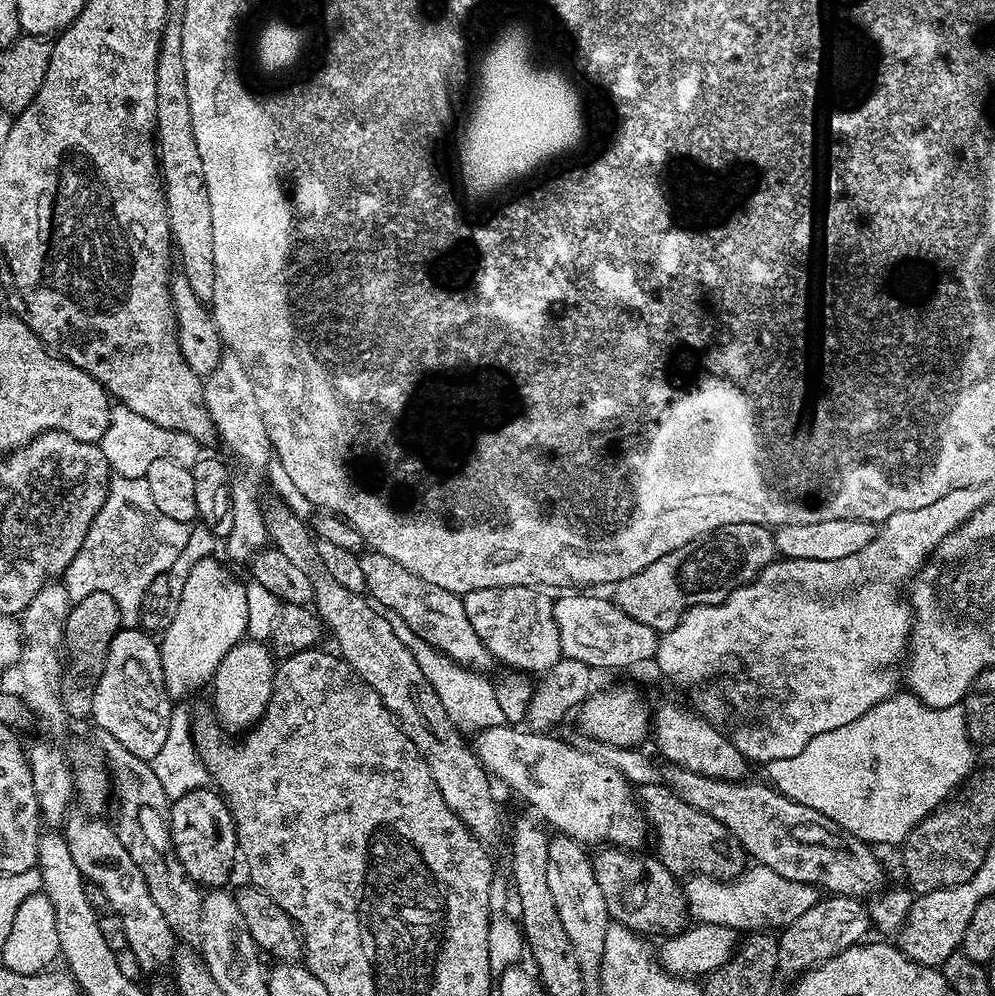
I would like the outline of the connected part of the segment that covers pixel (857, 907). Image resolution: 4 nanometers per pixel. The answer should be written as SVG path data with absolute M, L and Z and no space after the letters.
M825 895L817 899L806 914L802 914L794 923L789 924L778 936L778 969L791 978L816 967L821 960L829 960L842 950L853 948L865 939L870 932L869 909L863 899L854 896Z

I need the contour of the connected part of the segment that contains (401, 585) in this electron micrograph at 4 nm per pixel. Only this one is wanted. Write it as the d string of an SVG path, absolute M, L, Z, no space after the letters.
M365 551L359 557L365 579L366 592L372 600L382 602L386 610L394 610L418 638L422 638L430 646L434 646L442 654L449 656L454 662L463 664L481 674L487 673L488 667L494 664L494 657L479 640L478 634L466 616L466 606L457 593L442 590L442 586L434 586L434 582L426 582L426 578L418 578L418 574L410 574L406 566L398 566L394 558L386 558L386 554Z

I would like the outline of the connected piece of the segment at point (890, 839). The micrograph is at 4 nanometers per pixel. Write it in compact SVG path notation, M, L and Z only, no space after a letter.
M900 690L889 700L866 710L862 718L854 718L854 722L838 726L838 730L826 730L818 738L810 738L802 754L770 762L766 766L766 780L786 798L810 806L818 814L826 814L826 818L838 822L838 826L867 844L900 846L918 822L936 811L972 775L977 767L975 751L968 737L968 717L963 703L931 708L911 692Z

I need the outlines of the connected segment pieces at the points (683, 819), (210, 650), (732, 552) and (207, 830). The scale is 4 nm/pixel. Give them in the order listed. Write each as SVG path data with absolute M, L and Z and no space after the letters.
M659 782L641 787L638 799L649 825L654 829L655 855L672 872L731 880L733 876L738 876L744 871L746 867L744 847L732 839L730 830L726 830L722 822L710 818L710 814L694 810L694 806L678 798L678 794L672 791L667 783Z
M216 558L201 560L194 564L190 576L182 589L180 597L174 600L176 613L164 632L164 637L159 637L160 657L162 658L162 674L164 685L169 696L179 698L196 692L200 687L211 685L212 676L218 670L218 662L226 658L226 654L235 644L245 639L247 630L247 606L245 581L232 576L232 572L224 564L219 564Z
M738 522L727 524L670 554L650 562L646 570L622 578L614 585L614 603L634 622L642 622L663 634L674 630L689 608L700 604L721 604L734 590L754 580L766 566L777 559L776 537L766 524Z
M207 786L171 801L170 811L172 817L168 827L172 830L172 849L188 877L205 889L223 889L227 885L224 883L232 876L236 860L238 864L236 823L232 821L232 811L224 797Z

